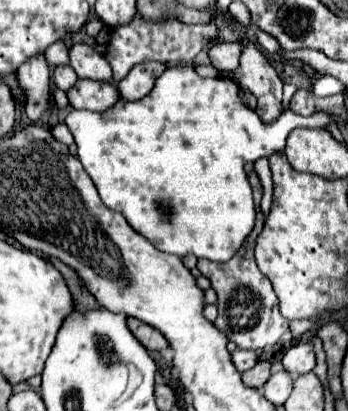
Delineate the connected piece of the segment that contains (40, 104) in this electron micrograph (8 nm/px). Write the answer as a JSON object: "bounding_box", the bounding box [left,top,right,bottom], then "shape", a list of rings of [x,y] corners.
{"bounding_box":[17,54,49,122],"shape":[[[37,54],[19,66],[17,70],[19,84],[27,96],[24,110],[31,122],[37,122],[39,116],[49,108],[49,64],[45,54]]]}

